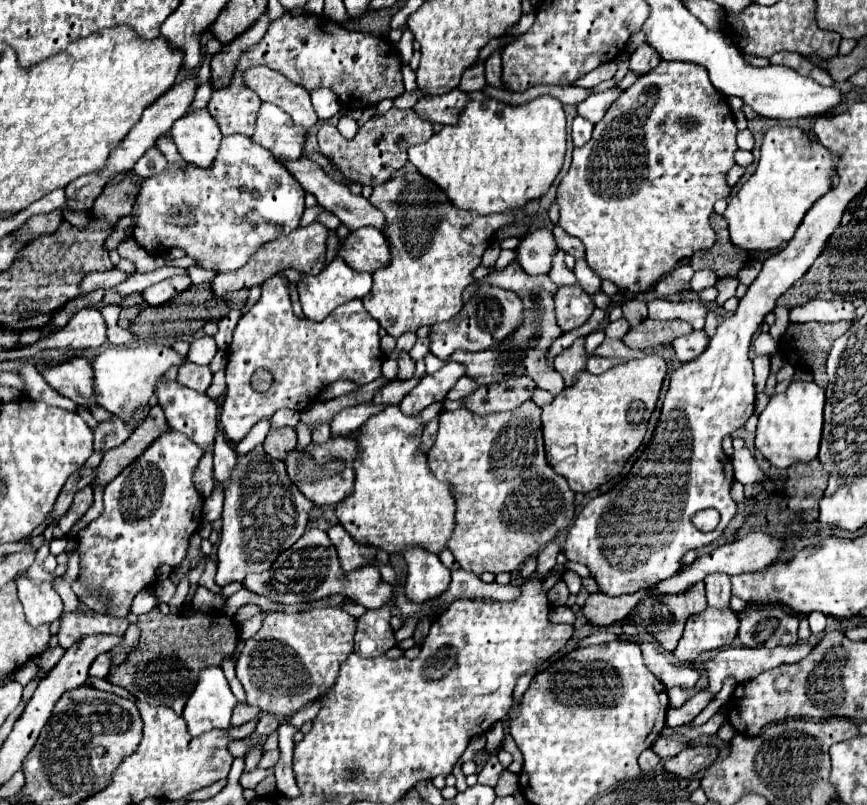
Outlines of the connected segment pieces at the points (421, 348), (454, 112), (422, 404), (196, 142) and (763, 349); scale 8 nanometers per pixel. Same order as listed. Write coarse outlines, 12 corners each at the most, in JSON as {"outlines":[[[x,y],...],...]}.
{"outlines":[[[429,340],[415,342],[409,356],[413,362],[423,360],[429,354]],[[461,90],[421,96],[415,114],[439,124],[455,124],[469,96]],[[449,360],[439,372],[425,374],[401,400],[401,412],[415,416],[447,392],[465,374]],[[207,108],[173,122],[171,138],[187,162],[207,166],[221,132]],[[761,332],[755,338],[757,354],[773,356],[777,342]]]}

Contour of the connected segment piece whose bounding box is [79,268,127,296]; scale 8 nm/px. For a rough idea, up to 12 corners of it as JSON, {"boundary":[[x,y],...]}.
{"boundary":[[117,268],[89,272],[79,284],[79,296],[97,288],[109,290],[127,278]]}

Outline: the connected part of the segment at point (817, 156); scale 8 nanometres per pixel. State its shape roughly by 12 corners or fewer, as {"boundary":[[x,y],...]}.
{"boundary":[[769,128],[723,214],[749,252],[789,242],[839,156]]}

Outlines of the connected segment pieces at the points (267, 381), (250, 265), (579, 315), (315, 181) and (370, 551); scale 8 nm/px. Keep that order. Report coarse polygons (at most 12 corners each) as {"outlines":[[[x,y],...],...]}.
{"outlines":[[[267,370],[253,374],[253,388],[265,392],[271,386],[271,374]],[[299,226],[213,278],[215,296],[263,284],[283,268],[317,274],[329,228]],[[559,286],[553,298],[563,332],[579,328],[595,310],[581,286]],[[307,158],[283,162],[349,230],[385,218],[363,196],[333,182]],[[341,528],[327,534],[345,572],[367,566],[375,548],[355,542]]]}

